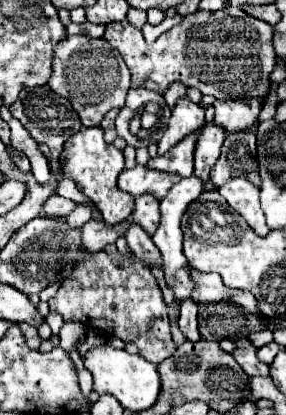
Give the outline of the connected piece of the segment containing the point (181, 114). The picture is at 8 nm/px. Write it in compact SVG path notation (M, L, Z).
M182 99L172 109L170 123L158 141L158 155L168 153L176 143L180 143L184 137L194 133L198 127L204 125L204 109L196 103L190 103L188 99Z

